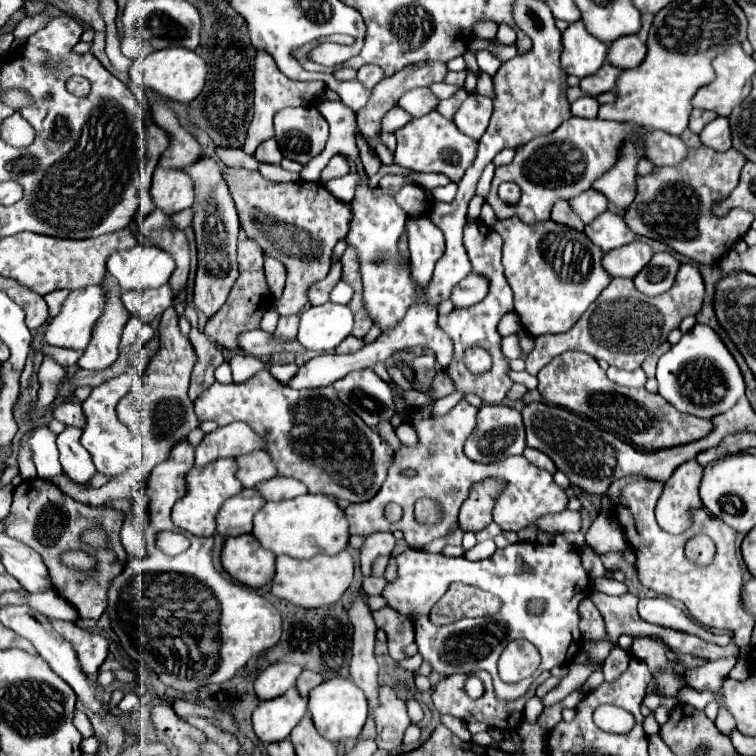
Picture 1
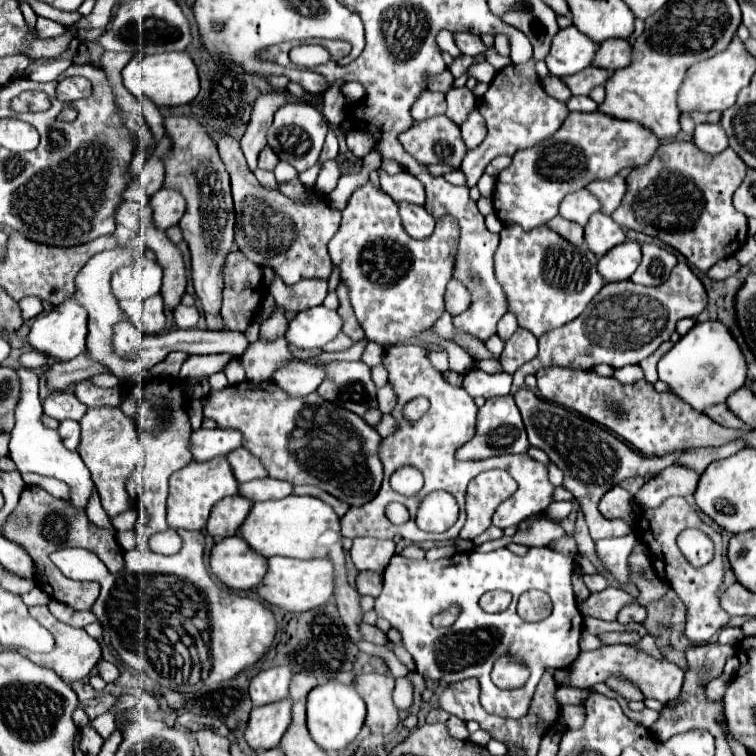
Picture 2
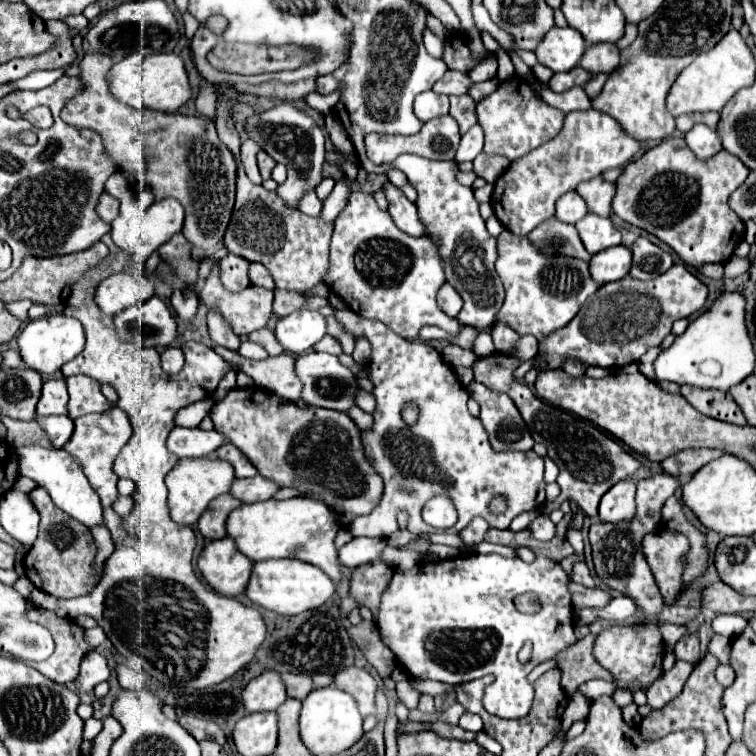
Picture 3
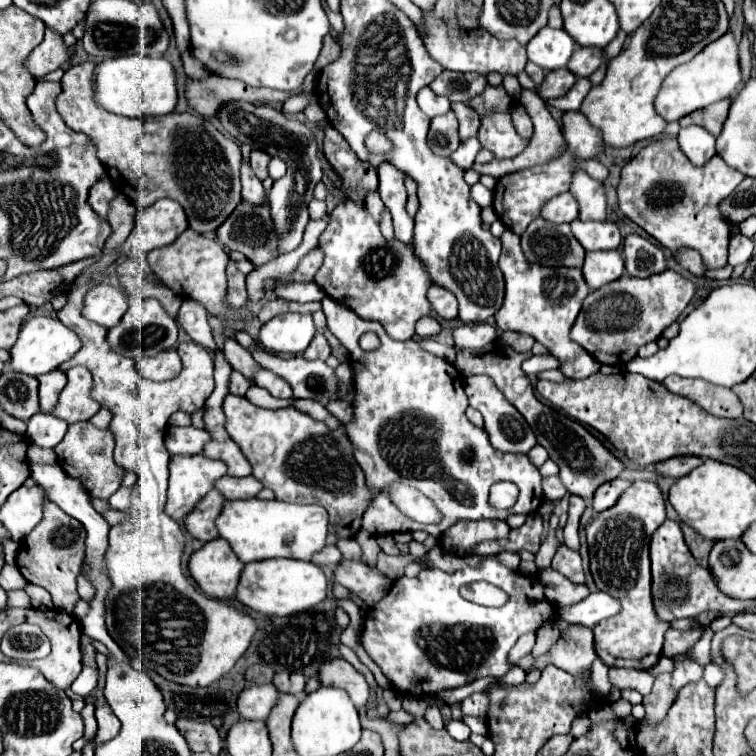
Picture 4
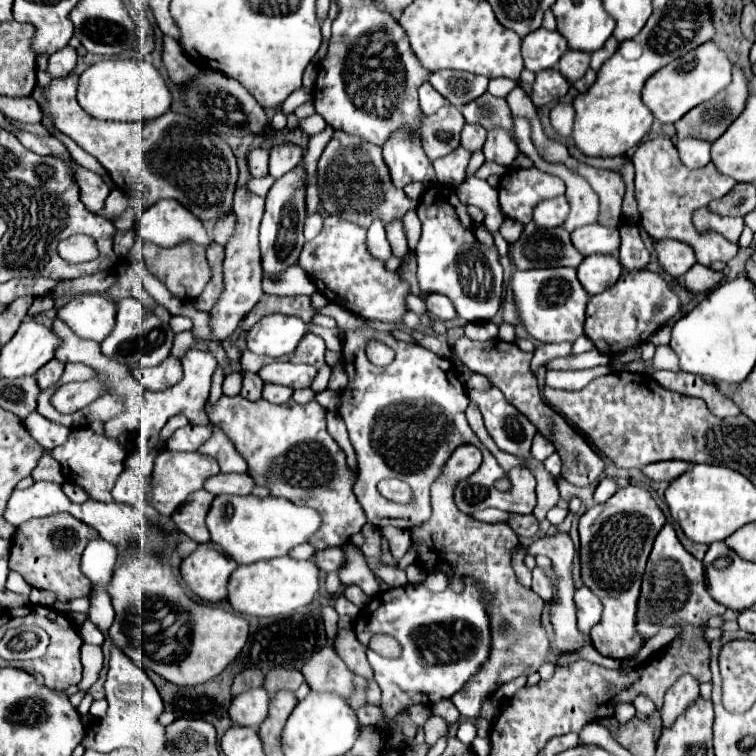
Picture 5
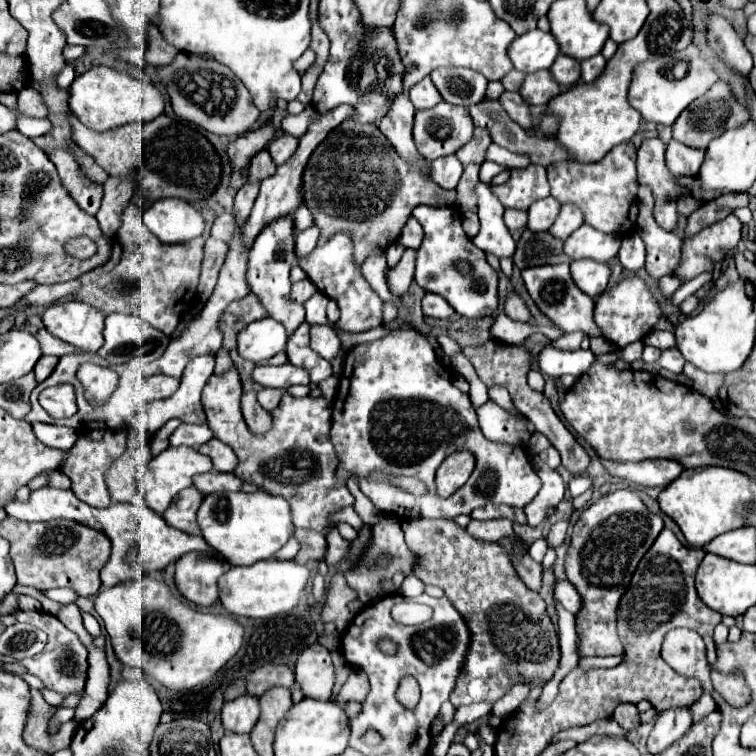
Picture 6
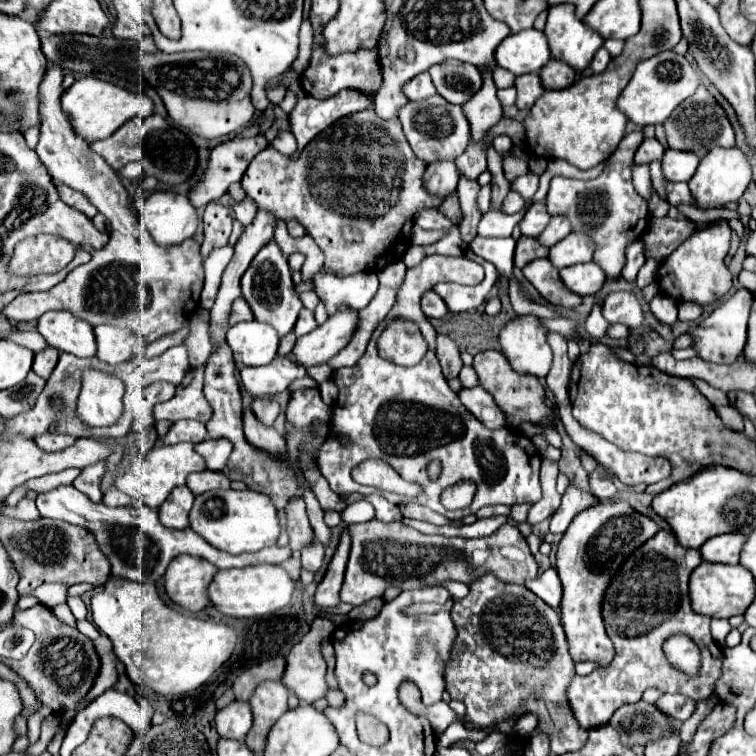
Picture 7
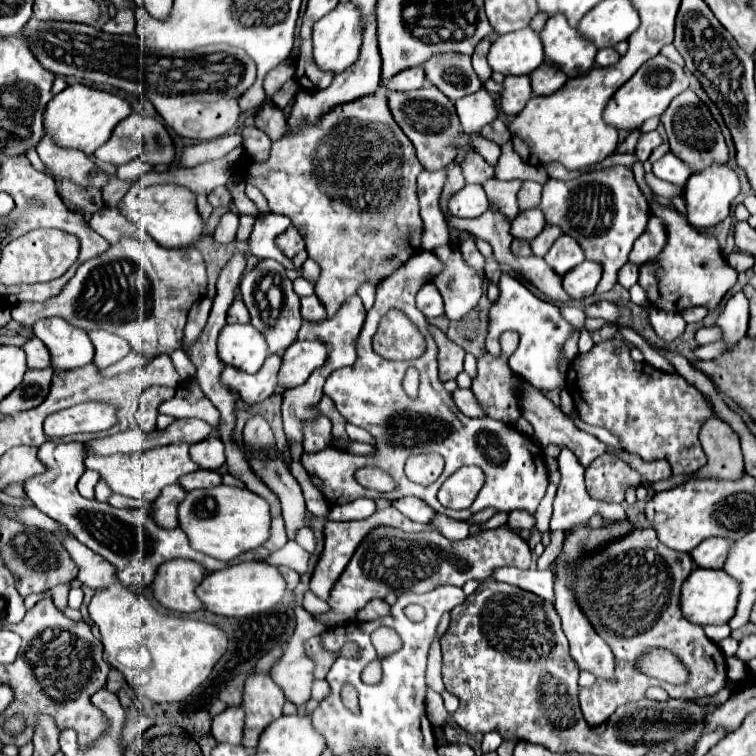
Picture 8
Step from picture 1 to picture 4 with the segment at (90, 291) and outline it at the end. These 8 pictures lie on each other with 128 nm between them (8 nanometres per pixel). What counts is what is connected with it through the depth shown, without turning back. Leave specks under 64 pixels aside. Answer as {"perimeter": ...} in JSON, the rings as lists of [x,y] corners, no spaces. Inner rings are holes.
{"perimeter":[[[34,316],[20,328],[18,340],[10,348],[10,366],[14,372],[40,376],[56,370],[62,362],[70,360],[78,350],[80,350],[80,338],[70,328],[64,328],[60,320],[48,316]]]}

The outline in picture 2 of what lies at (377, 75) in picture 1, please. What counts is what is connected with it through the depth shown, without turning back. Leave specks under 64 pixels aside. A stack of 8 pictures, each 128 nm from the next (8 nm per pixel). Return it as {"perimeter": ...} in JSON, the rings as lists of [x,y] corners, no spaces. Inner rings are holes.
{"perimeter":[[[346,82],[342,88],[340,88],[340,92],[342,92],[342,96],[344,98],[352,98],[352,100],[360,100],[360,98],[364,98],[364,88],[362,88],[362,84],[358,84],[358,82]]]}

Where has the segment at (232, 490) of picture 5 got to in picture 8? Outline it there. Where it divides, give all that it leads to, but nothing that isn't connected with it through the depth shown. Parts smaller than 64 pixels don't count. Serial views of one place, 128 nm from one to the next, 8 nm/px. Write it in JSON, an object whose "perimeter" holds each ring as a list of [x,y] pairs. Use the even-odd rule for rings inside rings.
{"perimeter":[[[196,470],[196,472],[190,472],[186,476],[182,476],[178,480],[178,484],[182,488],[186,488],[186,492],[190,490],[196,490],[196,488],[212,488],[212,486],[218,486],[222,484],[222,474],[216,472],[216,470]]]}

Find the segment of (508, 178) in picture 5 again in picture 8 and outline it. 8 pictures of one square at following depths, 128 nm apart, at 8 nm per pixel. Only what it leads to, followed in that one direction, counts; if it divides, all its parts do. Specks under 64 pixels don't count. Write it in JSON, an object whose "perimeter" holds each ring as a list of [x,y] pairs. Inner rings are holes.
{"perimeter":[[[526,180],[518,192],[518,208],[522,210],[532,210],[540,206],[540,194],[542,194],[542,186],[538,182]],[[466,184],[448,200],[448,212],[458,218],[478,218],[488,210],[488,198],[480,184]]]}

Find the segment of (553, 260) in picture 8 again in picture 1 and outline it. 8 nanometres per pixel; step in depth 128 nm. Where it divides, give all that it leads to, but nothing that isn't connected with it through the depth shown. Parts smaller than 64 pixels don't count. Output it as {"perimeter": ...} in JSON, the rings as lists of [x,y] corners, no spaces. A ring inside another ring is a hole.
{"perimeter":[[[608,210],[602,212],[596,220],[592,220],[592,224],[588,224],[584,228],[584,234],[602,252],[608,252],[608,250],[614,250],[618,246],[630,244],[636,238],[636,234],[626,226],[622,216],[618,216],[614,212],[608,212]]]}

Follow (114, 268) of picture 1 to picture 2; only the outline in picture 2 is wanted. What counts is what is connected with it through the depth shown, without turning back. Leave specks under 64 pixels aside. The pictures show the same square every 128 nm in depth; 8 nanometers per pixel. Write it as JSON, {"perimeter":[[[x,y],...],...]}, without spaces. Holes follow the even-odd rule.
{"perimeter":[[[138,258],[134,264],[120,268],[112,276],[112,294],[116,300],[146,300],[160,294],[162,266],[148,258]]]}

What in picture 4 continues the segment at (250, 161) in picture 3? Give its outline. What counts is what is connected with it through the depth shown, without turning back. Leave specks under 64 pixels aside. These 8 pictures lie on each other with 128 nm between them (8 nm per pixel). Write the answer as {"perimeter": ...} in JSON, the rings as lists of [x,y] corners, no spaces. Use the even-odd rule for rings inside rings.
{"perimeter":[[[244,162],[242,164],[242,200],[252,206],[260,206],[260,204],[264,204],[266,196],[268,194],[262,188],[262,182],[256,178],[252,168]]]}

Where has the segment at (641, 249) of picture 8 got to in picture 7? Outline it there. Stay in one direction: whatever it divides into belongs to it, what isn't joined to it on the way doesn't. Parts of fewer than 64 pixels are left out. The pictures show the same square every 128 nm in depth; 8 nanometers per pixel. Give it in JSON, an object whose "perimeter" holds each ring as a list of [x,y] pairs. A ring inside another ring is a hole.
{"perimeter":[[[670,216],[654,218],[644,232],[644,254],[656,256],[656,260],[664,260],[676,250],[690,234],[694,232],[694,224],[690,220],[674,220]]]}

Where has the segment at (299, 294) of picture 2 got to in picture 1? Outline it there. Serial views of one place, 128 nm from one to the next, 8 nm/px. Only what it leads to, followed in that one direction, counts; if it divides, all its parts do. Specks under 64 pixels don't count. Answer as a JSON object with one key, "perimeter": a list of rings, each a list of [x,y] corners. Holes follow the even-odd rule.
{"perimeter":[[[264,256],[264,270],[266,270],[266,280],[268,280],[272,297],[279,299],[285,286],[286,272],[284,264],[276,258]],[[334,262],[330,274],[328,274],[324,280],[312,284],[312,288],[308,290],[308,302],[310,302],[312,306],[328,302],[328,294],[330,294],[330,290],[336,286],[336,282],[340,280],[340,272],[342,272],[340,262]]]}

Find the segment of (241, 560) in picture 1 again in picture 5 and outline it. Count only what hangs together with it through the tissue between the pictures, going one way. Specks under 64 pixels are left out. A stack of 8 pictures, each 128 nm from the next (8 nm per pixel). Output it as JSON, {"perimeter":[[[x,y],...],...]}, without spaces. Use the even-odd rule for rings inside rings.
{"perimeter":[[[206,542],[186,556],[180,564],[180,574],[186,586],[206,602],[220,602],[228,596],[226,584],[236,570],[236,562],[220,550],[220,546]]]}

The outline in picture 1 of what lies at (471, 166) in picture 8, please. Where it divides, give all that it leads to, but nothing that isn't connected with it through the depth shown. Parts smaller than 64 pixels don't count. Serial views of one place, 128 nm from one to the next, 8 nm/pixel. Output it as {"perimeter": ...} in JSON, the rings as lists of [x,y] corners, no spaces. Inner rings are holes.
{"perimeter":[[[460,88],[454,96],[450,96],[448,100],[442,100],[440,104],[438,104],[438,112],[444,116],[444,118],[454,118],[454,114],[456,114],[456,108],[460,108],[460,104],[464,102],[464,96],[468,96],[468,92],[464,90],[464,88]]]}

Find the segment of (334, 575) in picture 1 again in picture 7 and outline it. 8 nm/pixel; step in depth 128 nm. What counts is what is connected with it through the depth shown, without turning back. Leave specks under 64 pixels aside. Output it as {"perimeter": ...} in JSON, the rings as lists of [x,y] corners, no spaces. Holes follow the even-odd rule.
{"perimeter":[[[246,566],[246,568],[230,568],[220,570],[212,584],[208,586],[208,598],[212,606],[232,618],[262,618],[268,616],[286,604],[290,604],[294,592],[294,580],[282,566]]]}

